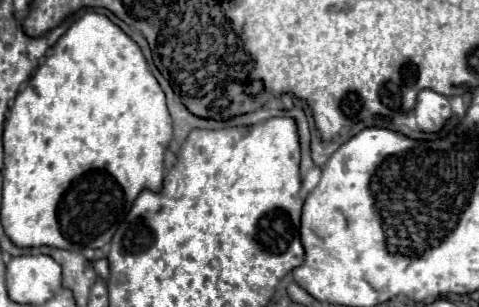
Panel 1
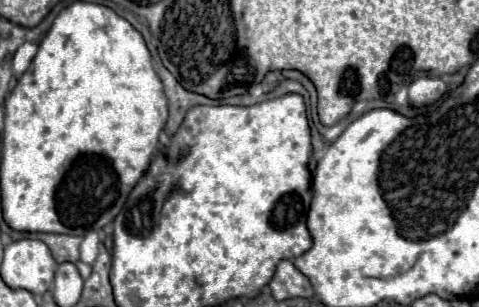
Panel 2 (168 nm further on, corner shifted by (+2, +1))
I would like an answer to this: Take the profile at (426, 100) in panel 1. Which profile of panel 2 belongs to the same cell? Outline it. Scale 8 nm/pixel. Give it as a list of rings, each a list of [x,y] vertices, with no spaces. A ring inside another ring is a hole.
[[[418,77],[408,87],[408,101],[412,107],[426,107],[436,103],[446,93],[446,83],[438,77]]]

